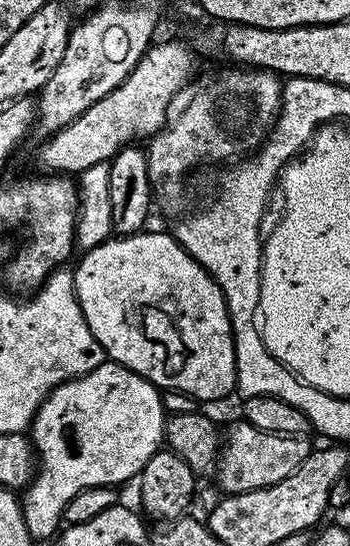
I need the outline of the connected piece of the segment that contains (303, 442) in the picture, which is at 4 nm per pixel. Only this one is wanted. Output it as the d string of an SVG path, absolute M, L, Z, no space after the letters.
M238 419L227 433L225 430L224 440L220 445L216 478L218 477L219 487L223 489L221 492L226 495L247 493L272 487L272 483L280 483L280 479L288 479L288 475L292 475L292 471L296 471L312 452L308 438L306 435L297 437L260 431L246 420Z

